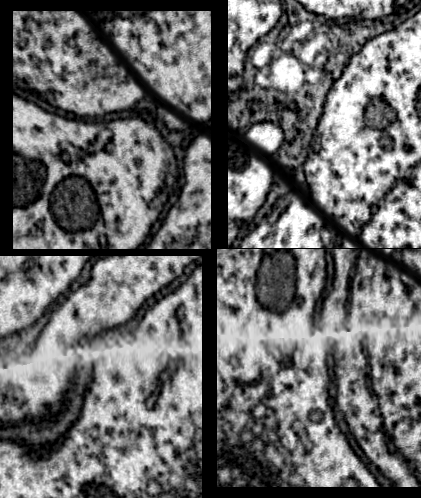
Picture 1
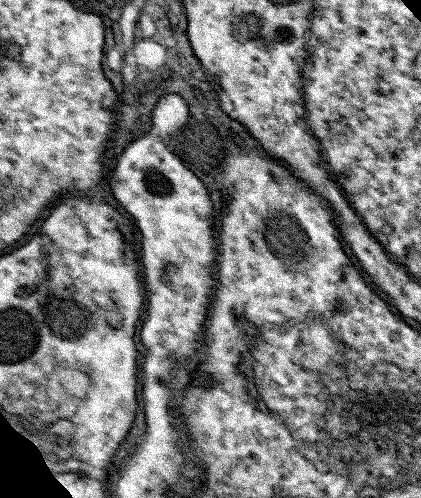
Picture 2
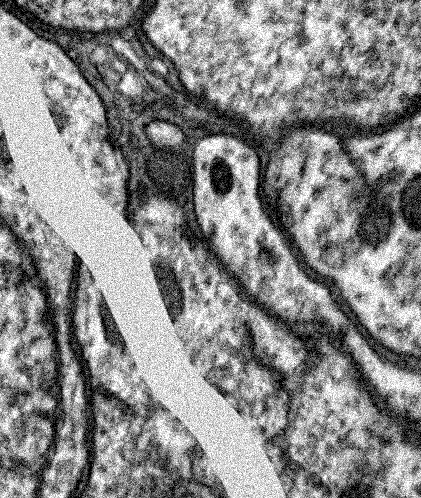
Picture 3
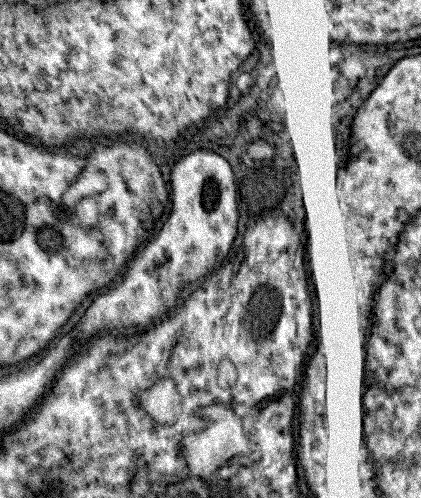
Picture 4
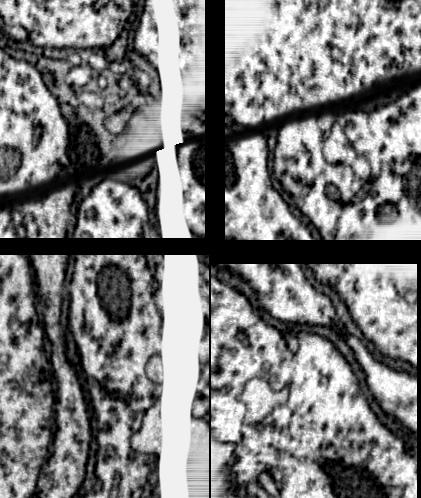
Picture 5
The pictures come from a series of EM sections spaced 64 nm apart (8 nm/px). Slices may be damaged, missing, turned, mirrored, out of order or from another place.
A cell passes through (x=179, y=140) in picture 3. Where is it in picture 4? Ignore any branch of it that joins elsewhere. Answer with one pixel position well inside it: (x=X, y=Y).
(x=261, y=151)

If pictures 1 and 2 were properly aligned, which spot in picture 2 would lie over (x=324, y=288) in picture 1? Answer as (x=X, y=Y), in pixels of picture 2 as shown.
(x=331, y=221)

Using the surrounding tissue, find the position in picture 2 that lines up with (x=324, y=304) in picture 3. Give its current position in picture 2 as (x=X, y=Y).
(x=151, y=346)

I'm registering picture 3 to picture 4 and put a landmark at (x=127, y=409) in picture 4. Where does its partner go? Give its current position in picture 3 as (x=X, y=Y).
(x=289, y=389)

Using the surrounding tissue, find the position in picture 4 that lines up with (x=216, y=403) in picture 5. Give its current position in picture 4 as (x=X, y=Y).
(x=199, y=401)

